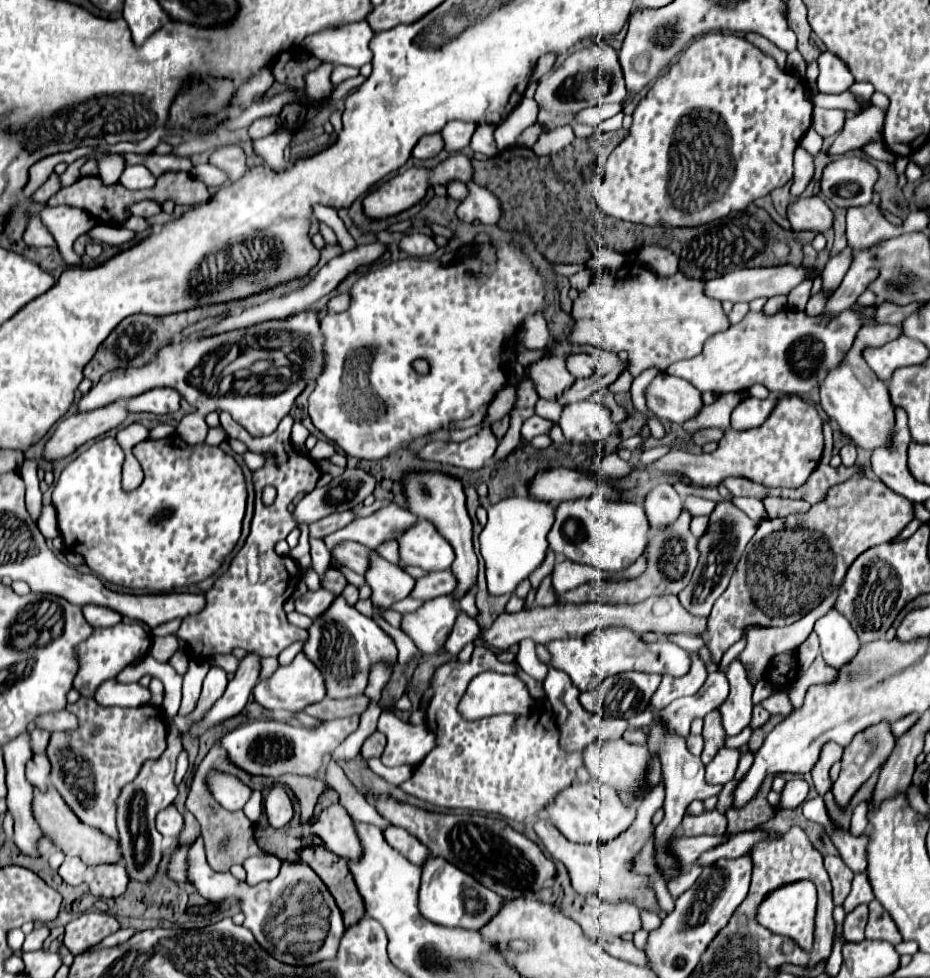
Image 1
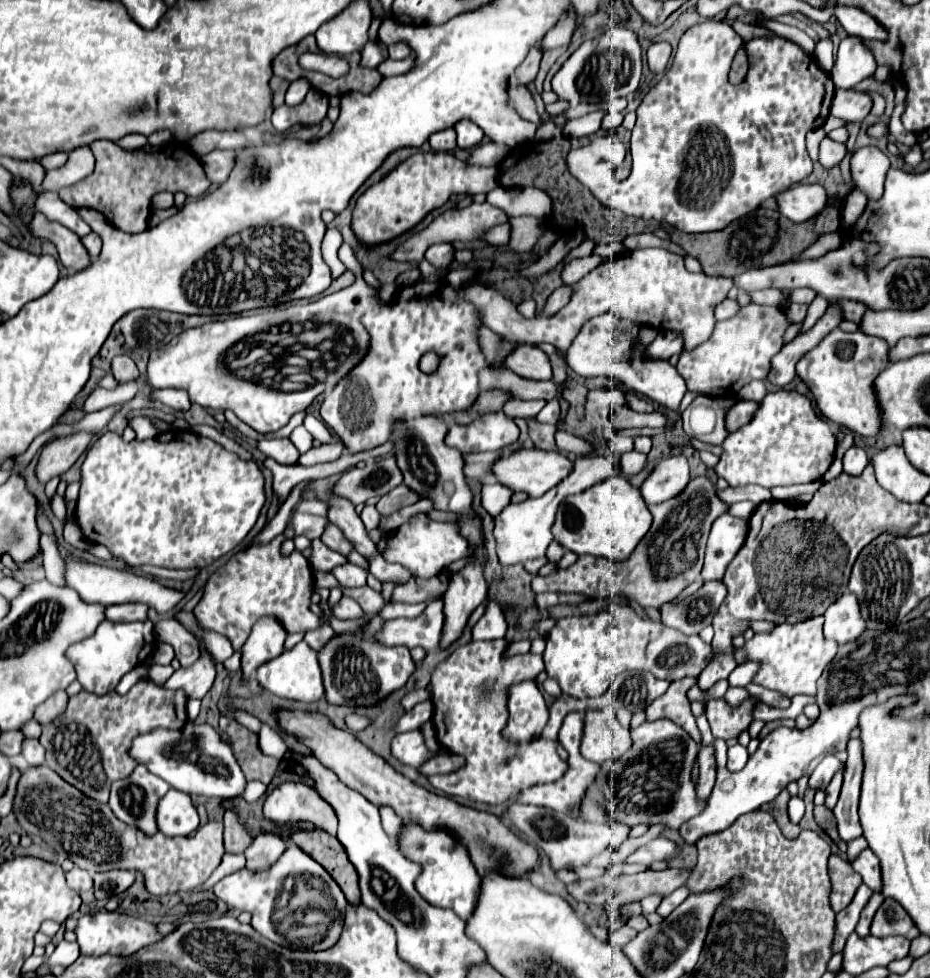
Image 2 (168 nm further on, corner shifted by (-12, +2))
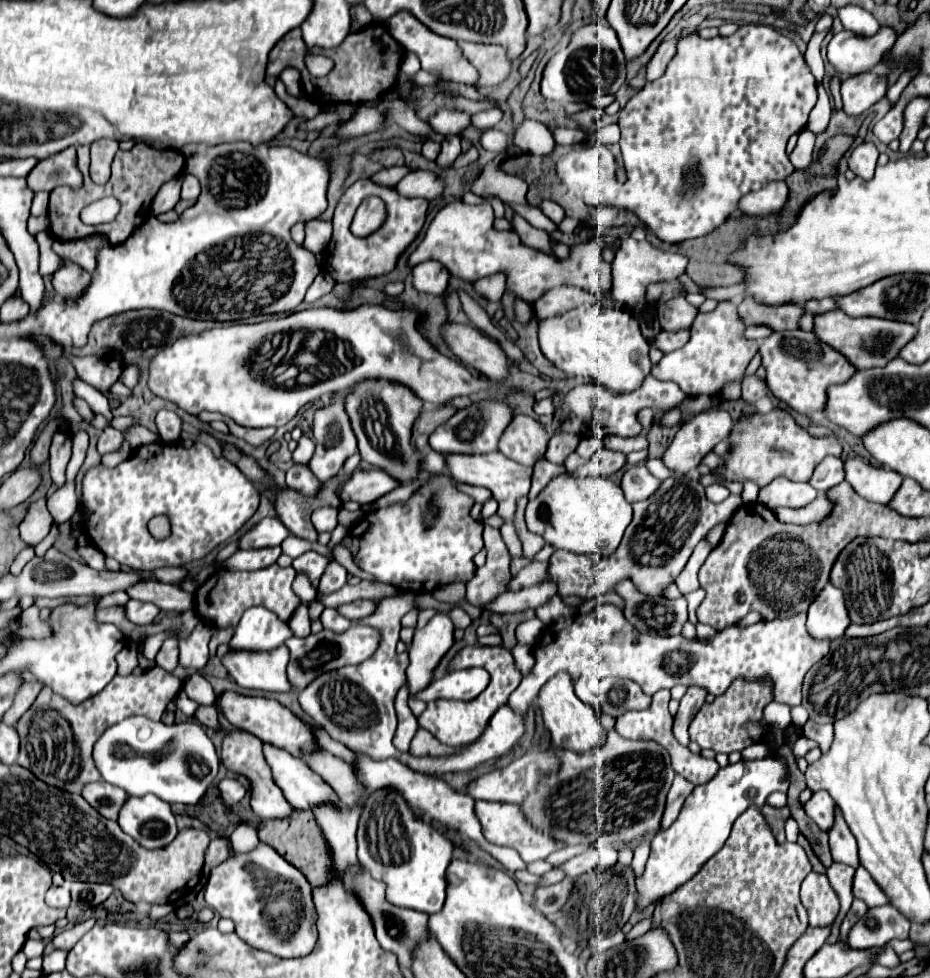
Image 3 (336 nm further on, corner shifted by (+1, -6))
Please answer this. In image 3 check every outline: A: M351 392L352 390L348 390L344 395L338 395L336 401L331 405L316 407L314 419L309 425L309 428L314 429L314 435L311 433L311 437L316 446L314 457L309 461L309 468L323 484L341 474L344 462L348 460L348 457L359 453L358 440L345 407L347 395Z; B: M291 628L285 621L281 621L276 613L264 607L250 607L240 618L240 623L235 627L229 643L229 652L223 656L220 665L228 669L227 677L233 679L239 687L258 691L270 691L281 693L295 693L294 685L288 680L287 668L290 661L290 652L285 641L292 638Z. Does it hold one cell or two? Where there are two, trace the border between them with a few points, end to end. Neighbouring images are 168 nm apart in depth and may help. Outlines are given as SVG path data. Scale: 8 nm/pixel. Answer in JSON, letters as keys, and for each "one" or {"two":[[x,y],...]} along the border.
{"A":"one","B":{"two":[[285,644],[280,644],[276,648],[266,651],[229,650]]}}

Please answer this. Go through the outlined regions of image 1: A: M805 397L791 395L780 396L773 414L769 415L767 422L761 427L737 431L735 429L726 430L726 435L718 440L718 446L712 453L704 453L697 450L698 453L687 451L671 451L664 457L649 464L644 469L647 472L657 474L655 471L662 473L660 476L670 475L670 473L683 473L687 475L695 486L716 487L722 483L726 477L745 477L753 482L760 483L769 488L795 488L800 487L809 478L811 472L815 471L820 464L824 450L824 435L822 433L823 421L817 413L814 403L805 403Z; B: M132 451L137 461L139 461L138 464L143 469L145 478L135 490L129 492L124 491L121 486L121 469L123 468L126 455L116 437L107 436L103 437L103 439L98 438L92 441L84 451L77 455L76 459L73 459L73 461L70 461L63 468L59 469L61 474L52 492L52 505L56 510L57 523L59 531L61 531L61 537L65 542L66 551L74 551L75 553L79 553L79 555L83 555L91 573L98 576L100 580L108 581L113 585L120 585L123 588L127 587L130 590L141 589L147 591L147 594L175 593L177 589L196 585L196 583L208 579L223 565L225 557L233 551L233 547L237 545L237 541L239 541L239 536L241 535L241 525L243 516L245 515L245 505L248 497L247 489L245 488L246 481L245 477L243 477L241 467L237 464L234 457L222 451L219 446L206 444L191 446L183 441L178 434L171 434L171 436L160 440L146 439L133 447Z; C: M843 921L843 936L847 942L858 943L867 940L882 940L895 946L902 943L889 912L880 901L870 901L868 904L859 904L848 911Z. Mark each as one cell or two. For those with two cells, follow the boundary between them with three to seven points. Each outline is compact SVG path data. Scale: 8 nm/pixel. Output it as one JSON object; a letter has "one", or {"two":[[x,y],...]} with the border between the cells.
{"A":"one","B":"one","C":{"two":[[868,904],[867,920],[863,931],[866,937]]}}

